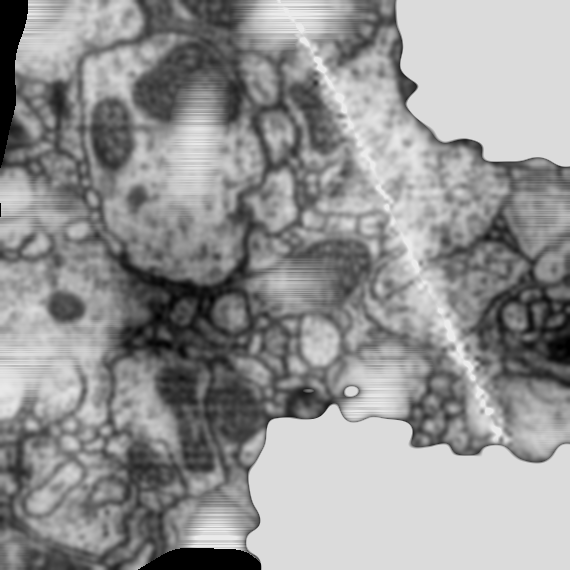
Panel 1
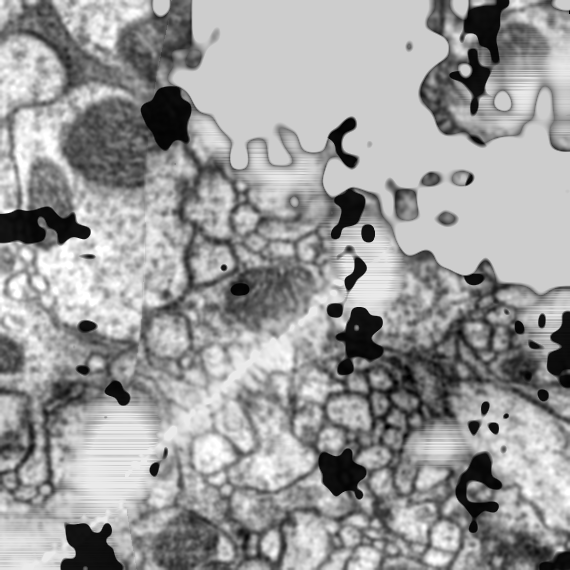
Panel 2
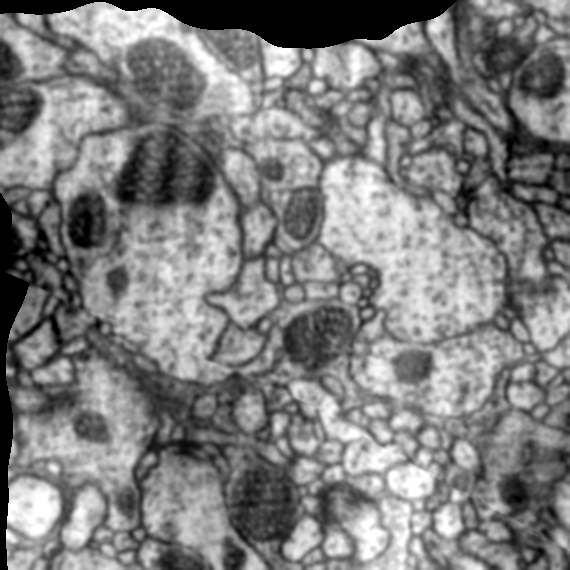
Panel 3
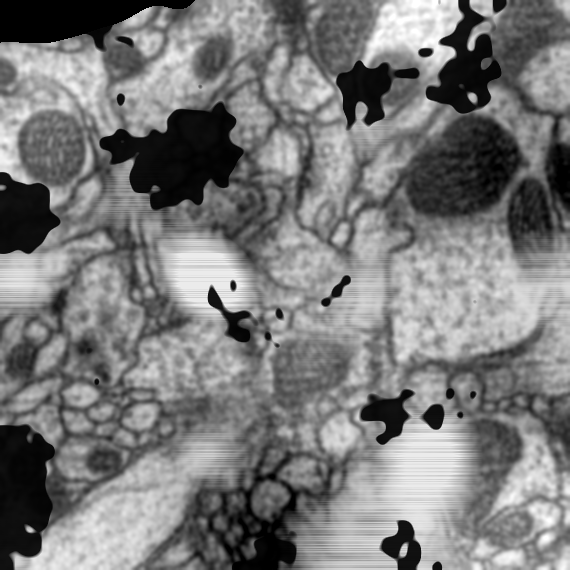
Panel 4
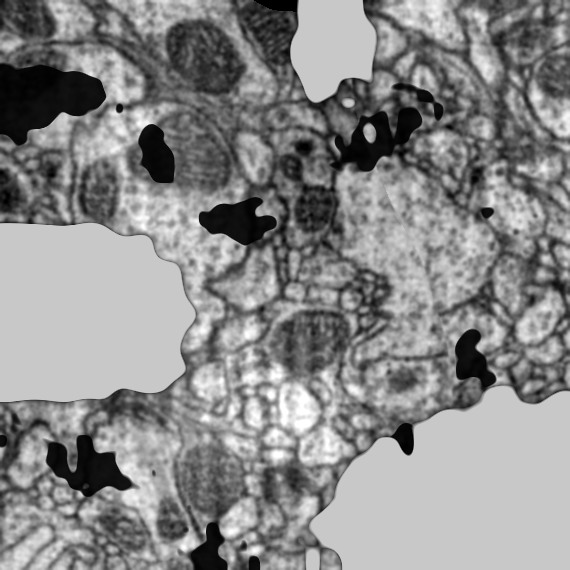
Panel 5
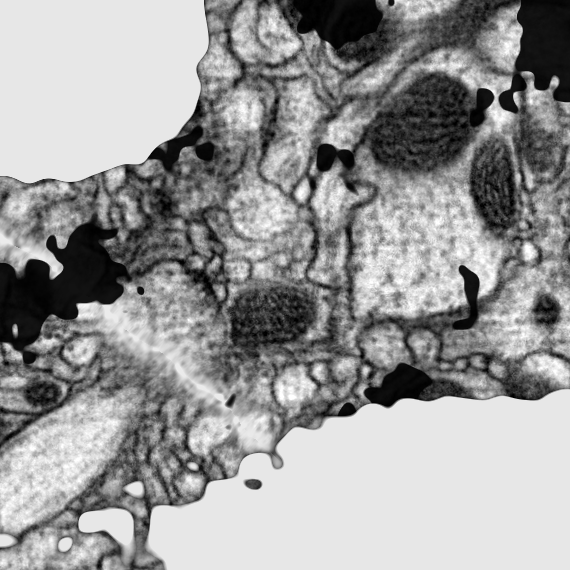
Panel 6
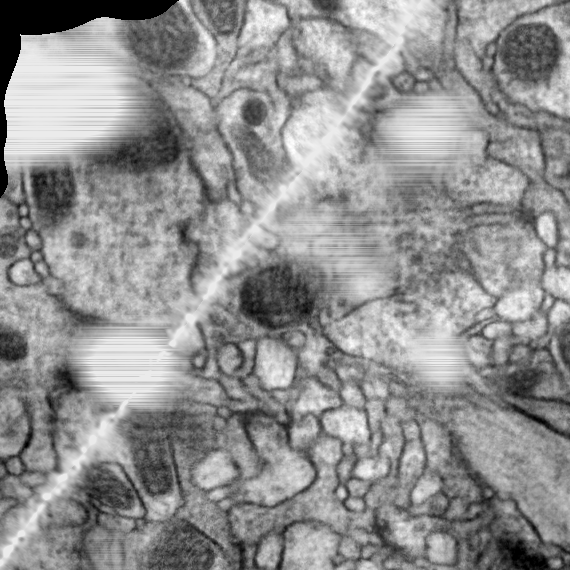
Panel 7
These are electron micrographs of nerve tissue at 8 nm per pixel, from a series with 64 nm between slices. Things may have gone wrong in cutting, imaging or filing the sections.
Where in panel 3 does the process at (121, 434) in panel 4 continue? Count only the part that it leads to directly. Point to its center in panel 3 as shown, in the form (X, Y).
(545, 373)

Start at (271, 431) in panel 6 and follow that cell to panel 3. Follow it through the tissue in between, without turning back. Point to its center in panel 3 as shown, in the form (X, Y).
(373, 455)

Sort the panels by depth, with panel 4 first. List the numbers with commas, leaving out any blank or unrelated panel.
4, 6, 2, 7, 1, 5, 3

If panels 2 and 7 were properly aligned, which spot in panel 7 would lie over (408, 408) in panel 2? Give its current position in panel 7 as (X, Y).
(405, 423)

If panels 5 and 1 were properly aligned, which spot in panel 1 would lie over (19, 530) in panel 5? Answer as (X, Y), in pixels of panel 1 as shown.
(48, 469)

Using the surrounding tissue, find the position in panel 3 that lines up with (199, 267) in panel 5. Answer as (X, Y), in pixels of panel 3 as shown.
(195, 284)

